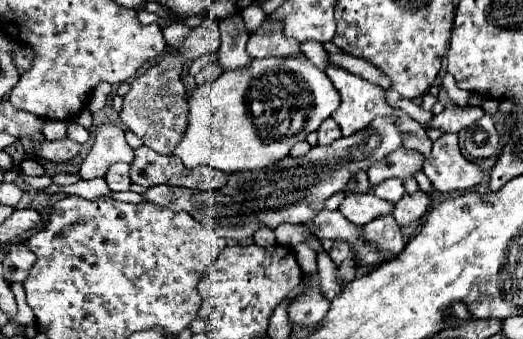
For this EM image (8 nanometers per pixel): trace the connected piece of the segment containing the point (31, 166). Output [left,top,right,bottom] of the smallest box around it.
[19,158,43,176]

